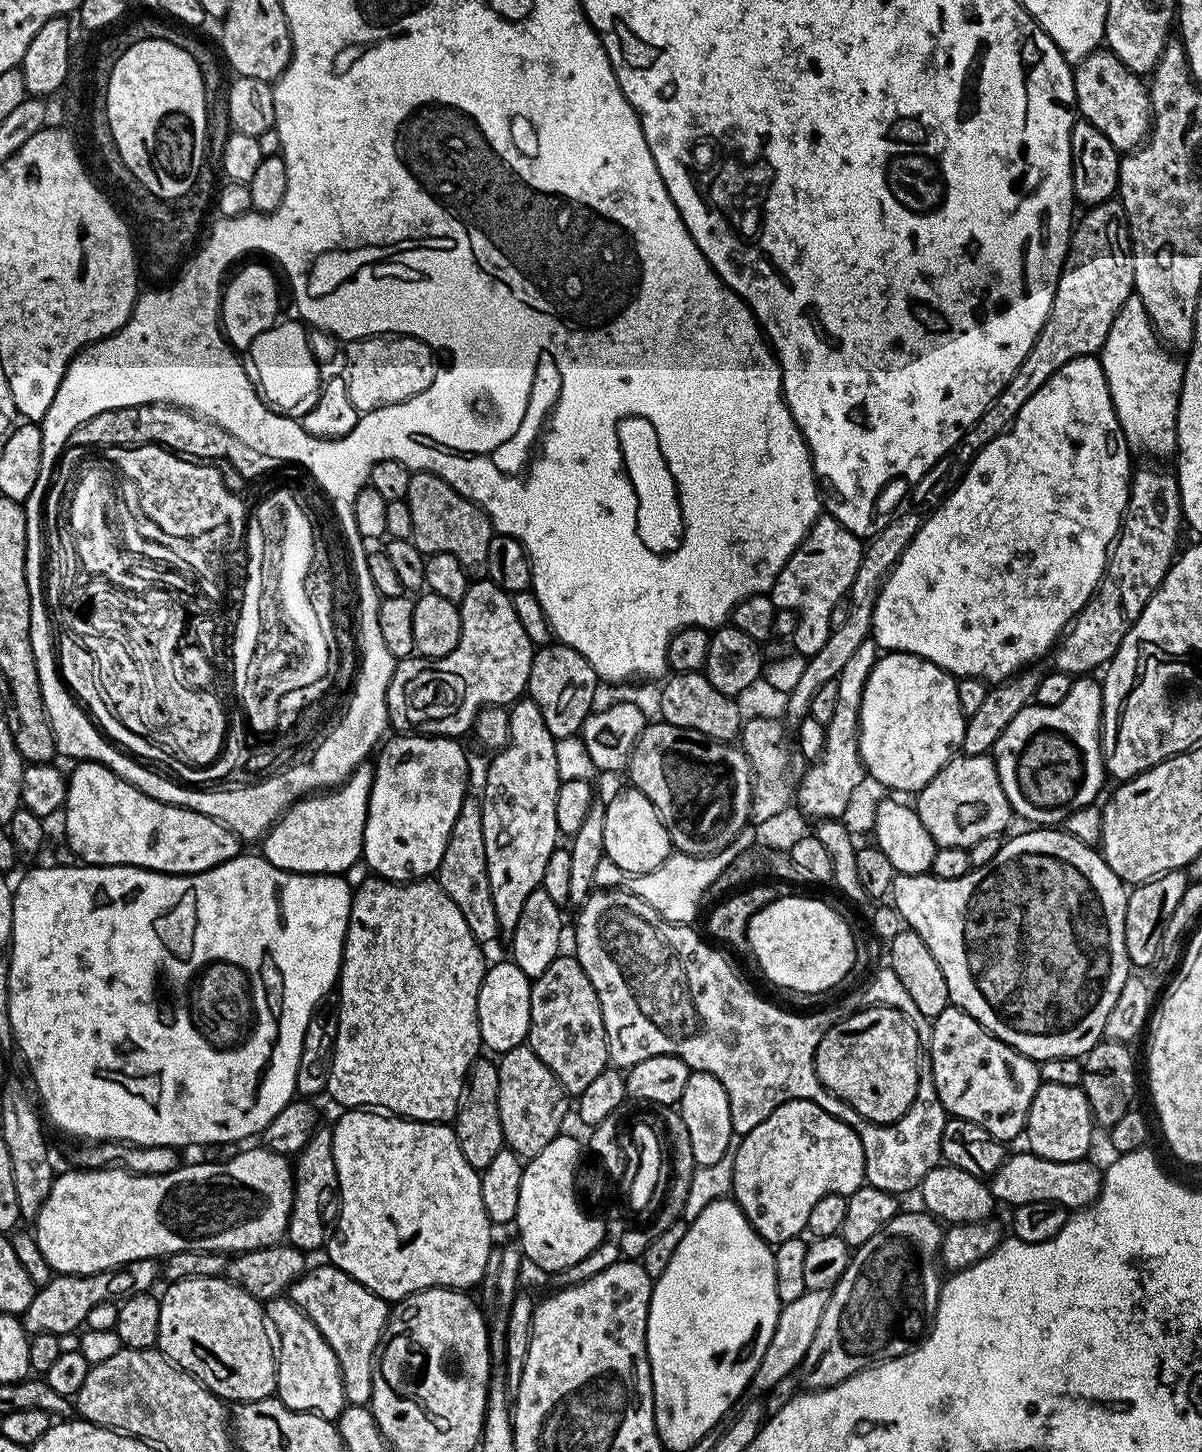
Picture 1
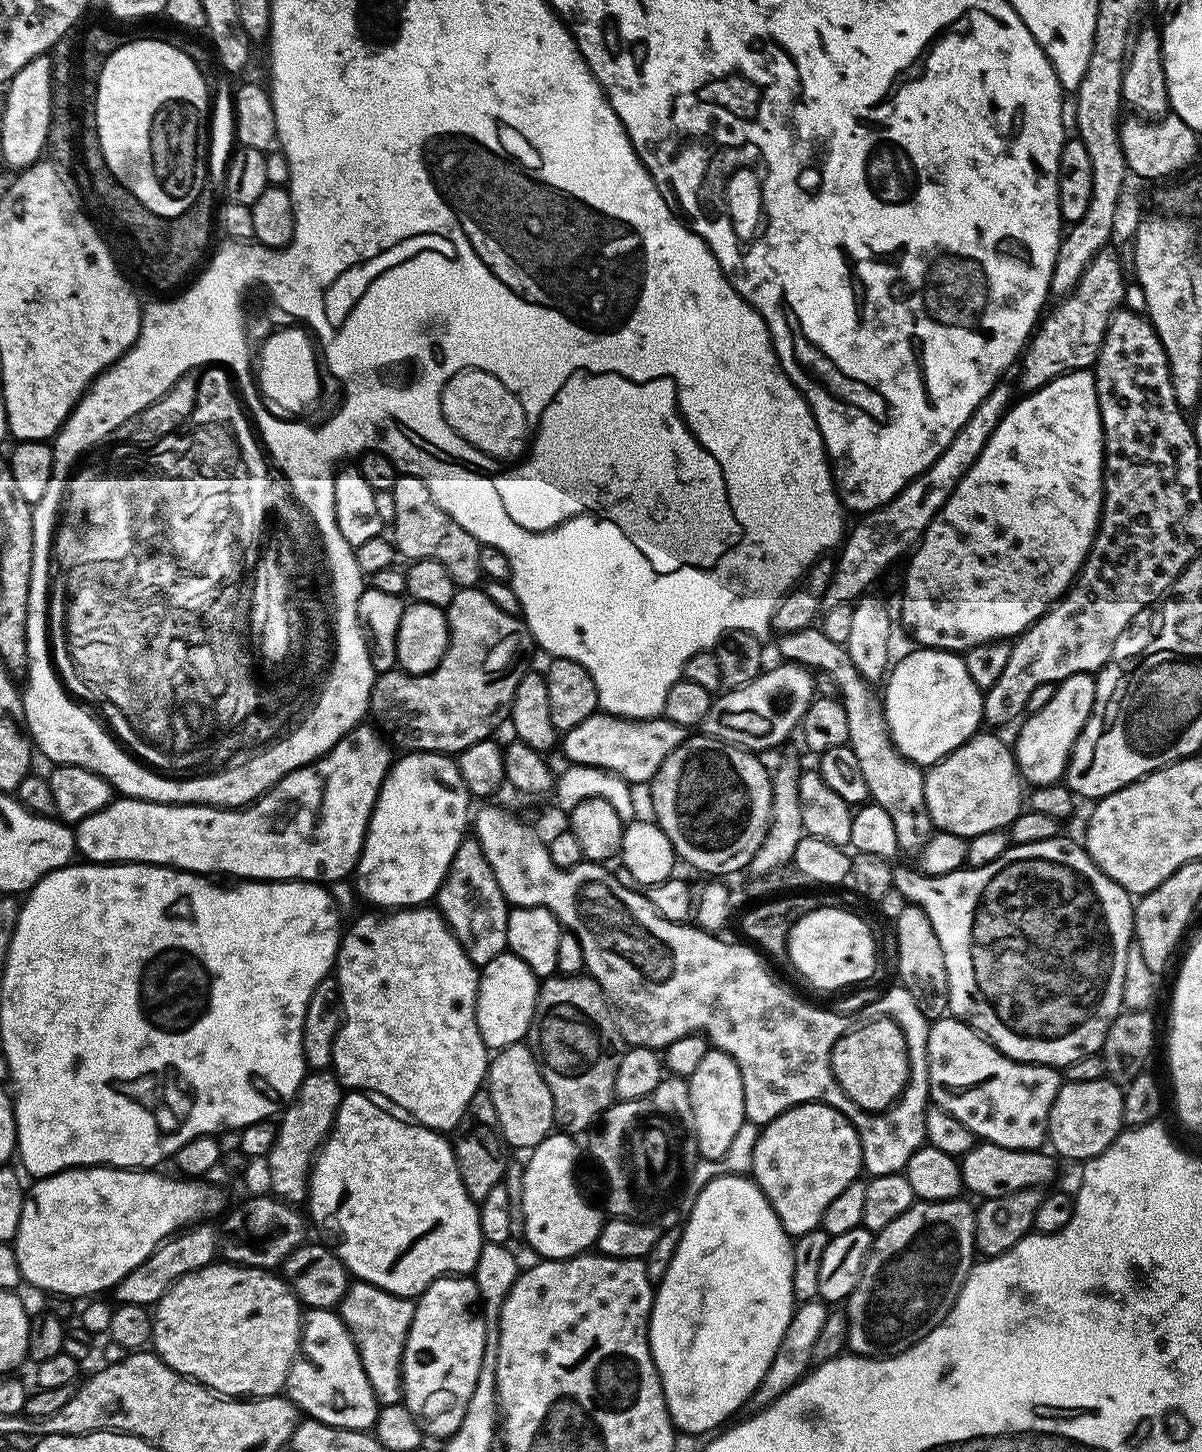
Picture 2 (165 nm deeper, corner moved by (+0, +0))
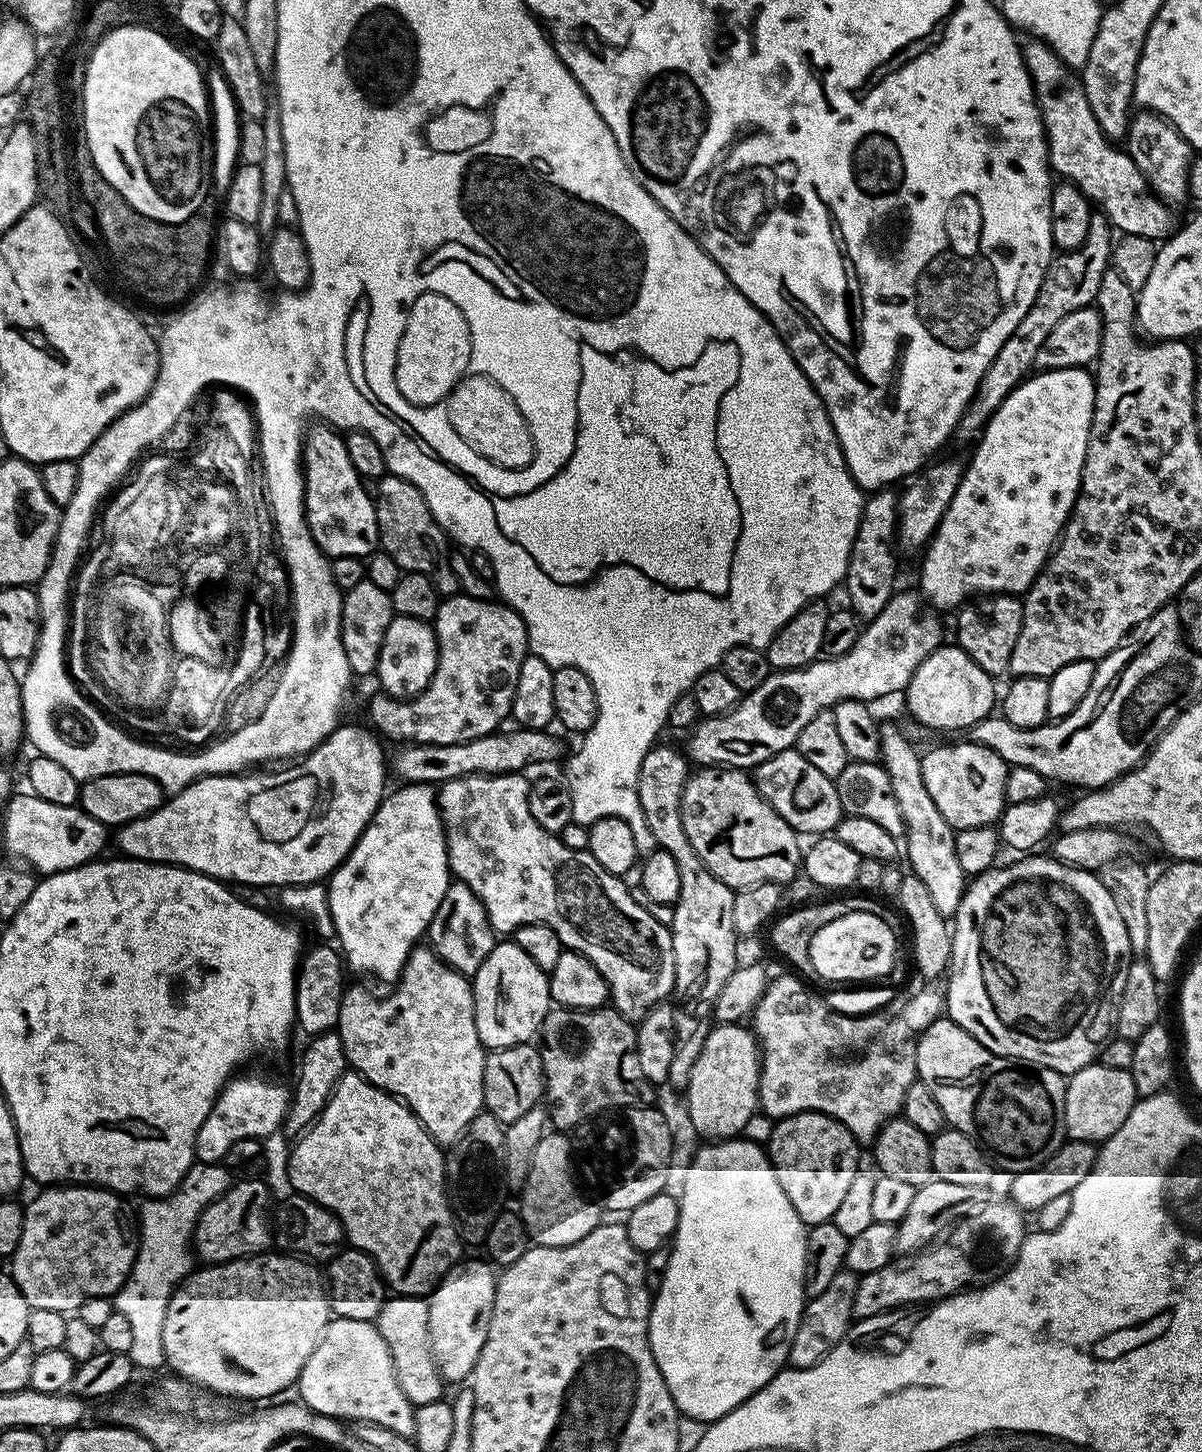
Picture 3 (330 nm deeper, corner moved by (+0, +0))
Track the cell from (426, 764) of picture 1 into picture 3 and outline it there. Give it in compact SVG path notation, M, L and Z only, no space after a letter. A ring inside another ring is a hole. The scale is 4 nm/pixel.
M405 783L404 788L397 792L389 791L372 815L372 821L364 827L364 833L360 835L360 841L352 847L352 852L332 873L327 881L328 901L330 902L330 914L334 918L336 927L336 940L339 951L342 953L347 967L356 972L365 972L376 980L389 980L395 982L400 978L400 971L404 968L406 958L412 949L421 943L422 937L427 933L430 922L434 918L434 910L438 910L438 902L442 902L442 894L446 894L450 883L450 869L448 866L448 843L444 837L444 820L440 816L438 792L431 784Z

